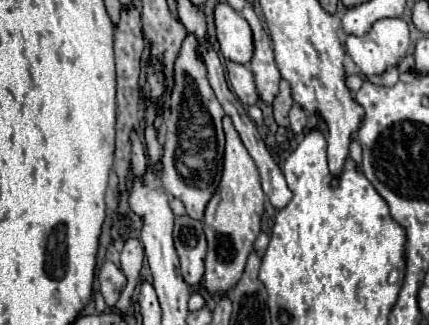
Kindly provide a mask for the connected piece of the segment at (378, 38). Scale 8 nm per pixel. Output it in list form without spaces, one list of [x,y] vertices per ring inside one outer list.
[[[384,18],[372,26],[368,36],[348,36],[344,44],[366,76],[380,76],[406,56],[410,46],[408,24],[402,18]]]

